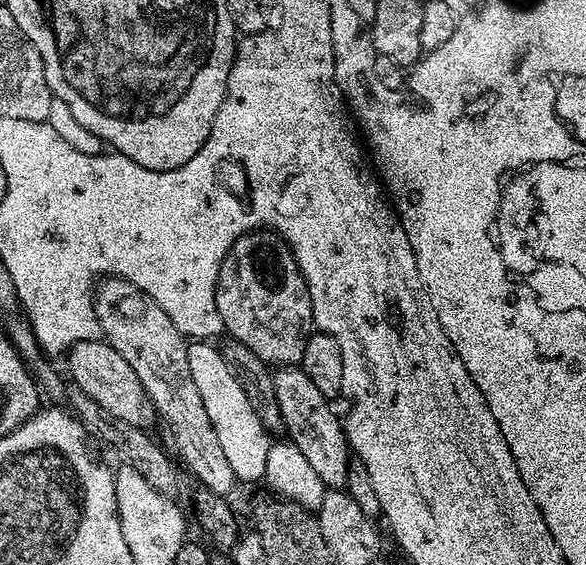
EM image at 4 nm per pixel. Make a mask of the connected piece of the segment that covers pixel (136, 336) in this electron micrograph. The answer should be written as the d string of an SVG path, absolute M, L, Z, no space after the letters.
M101 278L94 298L100 335L111 347L118 349L118 353L126 357L130 369L138 373L138 381L142 381L142 389L155 408L155 414L168 422L176 451L188 466L189 473L197 479L195 482L201 487L208 487L216 495L227 496L227 491L237 486L238 480L234 469L230 469L230 464L226 462L222 444L214 433L214 425L210 425L198 385L194 385L188 356L189 340L174 329L174 321L162 313L159 305L129 279Z

